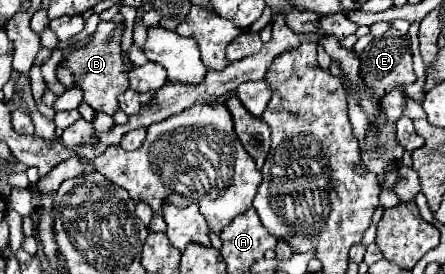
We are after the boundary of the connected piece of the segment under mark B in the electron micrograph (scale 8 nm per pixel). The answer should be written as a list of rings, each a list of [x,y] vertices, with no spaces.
[[[101,21],[97,31],[91,35],[91,41],[79,47],[73,47],[63,59],[61,67],[69,69],[73,73],[75,85],[83,91],[85,103],[91,105],[99,113],[115,115],[119,111],[117,107],[117,97],[129,89],[127,81],[127,71],[123,67],[121,59],[121,35],[125,31],[125,23],[115,23],[115,21]]]

